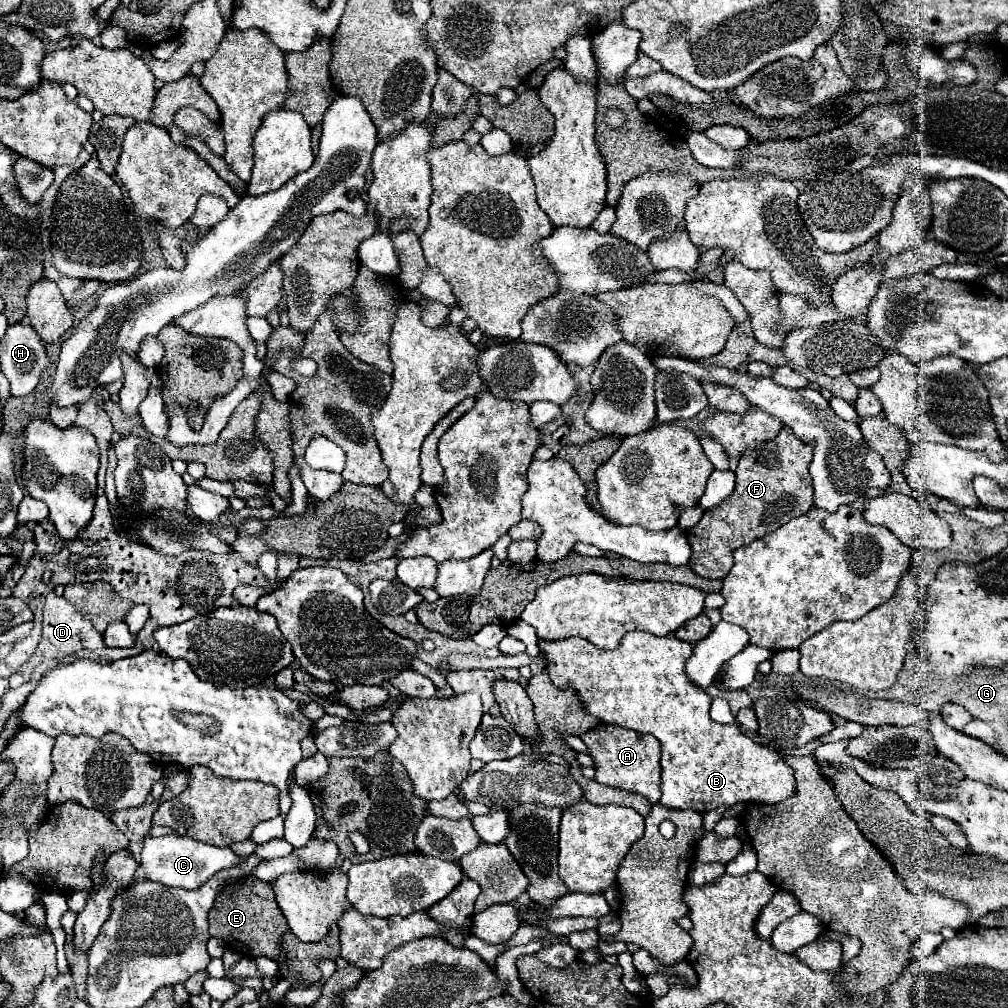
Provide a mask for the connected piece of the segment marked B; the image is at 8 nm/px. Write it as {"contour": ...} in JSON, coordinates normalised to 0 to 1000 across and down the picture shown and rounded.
{"contour":[[[627,626],[619,630],[615,642],[611,644],[591,644],[587,638],[575,632],[563,632],[556,636],[534,636],[536,648],[542,654],[542,666],[548,678],[560,686],[567,684],[573,688],[579,703],[585,705],[599,717],[615,719],[621,723],[629,723],[633,727],[645,727],[657,737],[657,791],[655,797],[659,801],[667,801],[673,805],[692,805],[702,807],[716,799],[728,797],[774,797],[790,787],[790,771],[786,761],[778,757],[778,753],[740,731],[734,721],[716,719],[704,713],[704,689],[688,680],[681,670],[681,656],[687,650],[687,642],[681,636],[671,634],[669,630],[649,632],[647,628]]]}

